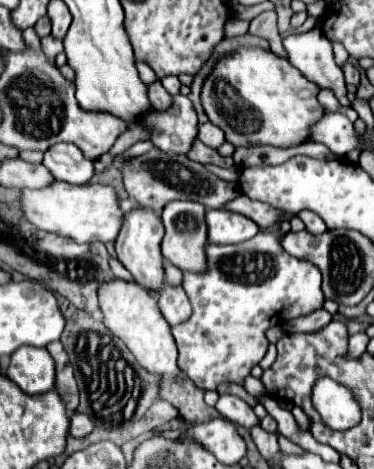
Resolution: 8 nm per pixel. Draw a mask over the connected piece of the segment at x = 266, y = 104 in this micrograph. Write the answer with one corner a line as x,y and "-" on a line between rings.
241,47
231,57
217,63
205,79
201,103
213,125
221,127
225,139
235,147
271,145
297,147
307,141
311,125
323,117
325,109
317,101
319,87
303,77
287,59
257,47

